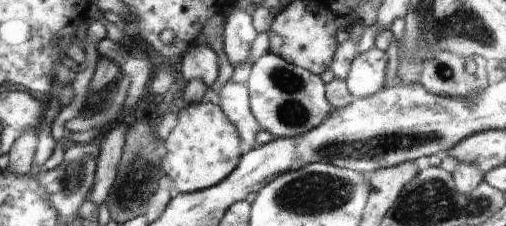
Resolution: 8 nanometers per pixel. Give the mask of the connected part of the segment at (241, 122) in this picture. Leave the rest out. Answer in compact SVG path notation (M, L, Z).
M230 80L222 86L218 96L220 96L218 106L238 131L242 154L264 145L256 143L256 134L263 128L251 113L245 83L234 83Z

